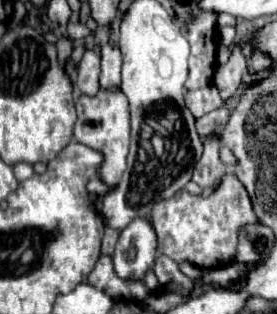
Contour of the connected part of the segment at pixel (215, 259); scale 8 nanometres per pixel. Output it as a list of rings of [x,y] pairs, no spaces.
[[[227,174],[219,190],[207,198],[183,190],[171,200],[161,200],[151,210],[151,224],[159,240],[159,254],[165,254],[175,262],[191,262],[199,268],[229,266],[235,256],[239,228],[253,222],[257,222],[257,216],[251,210],[249,194],[233,174]]]

